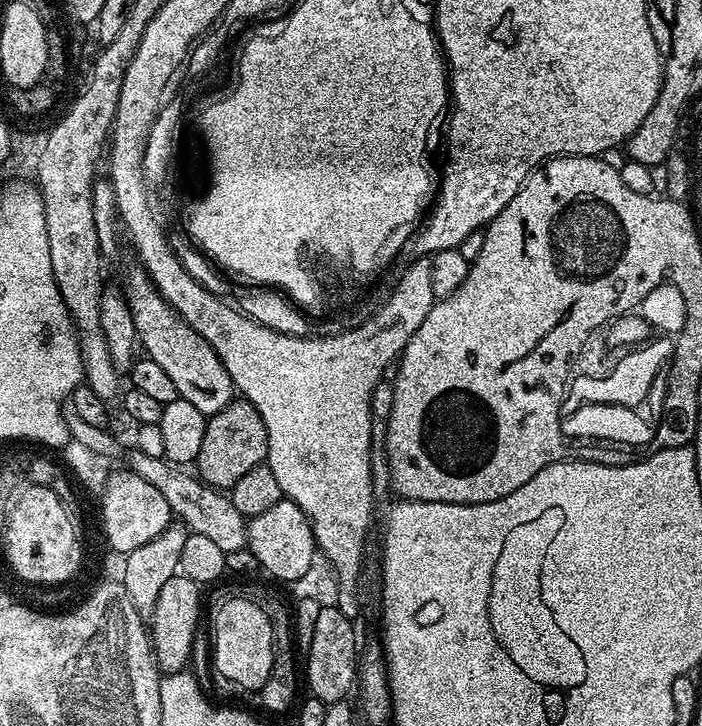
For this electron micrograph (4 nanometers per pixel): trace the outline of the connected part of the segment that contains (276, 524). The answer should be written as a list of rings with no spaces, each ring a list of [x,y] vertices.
[[[282,498],[270,510],[247,521],[247,549],[258,558],[261,569],[276,580],[291,582],[302,578],[318,556],[312,523],[293,500]]]

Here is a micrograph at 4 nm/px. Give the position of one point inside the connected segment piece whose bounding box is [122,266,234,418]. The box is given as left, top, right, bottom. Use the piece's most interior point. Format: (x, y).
(199, 377)

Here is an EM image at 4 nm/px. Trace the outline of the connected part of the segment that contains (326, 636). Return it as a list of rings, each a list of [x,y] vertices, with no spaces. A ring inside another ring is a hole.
[[[334,606],[321,607],[318,618],[315,619],[313,638],[306,651],[308,688],[315,699],[326,705],[345,699],[356,683],[358,644],[356,648],[356,628],[352,624],[355,624],[353,617],[342,614],[342,610]]]

